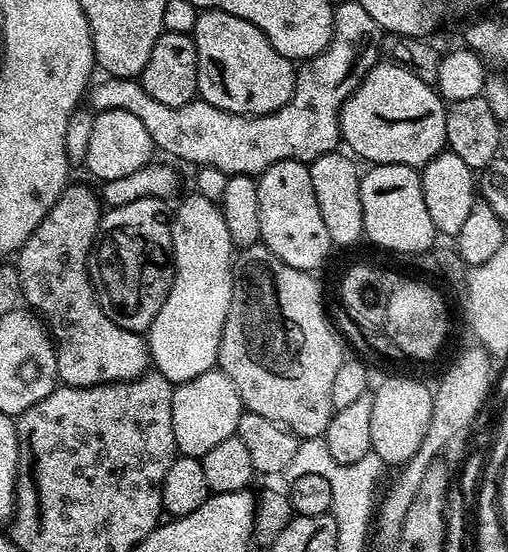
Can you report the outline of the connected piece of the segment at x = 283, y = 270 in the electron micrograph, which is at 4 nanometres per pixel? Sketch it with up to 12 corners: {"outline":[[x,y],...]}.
{"outline":[[241,248],[216,356],[240,404],[323,437],[346,360],[311,272]]}

